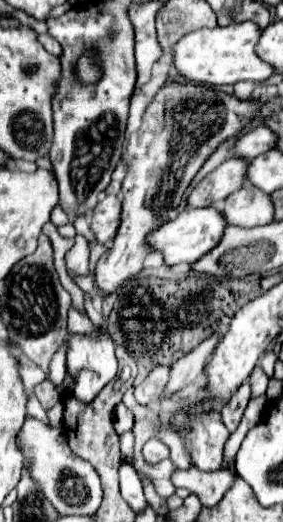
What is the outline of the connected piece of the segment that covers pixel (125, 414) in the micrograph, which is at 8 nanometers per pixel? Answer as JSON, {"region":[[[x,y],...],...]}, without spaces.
{"region":[[[118,403],[116,405],[116,421],[114,421],[114,427],[116,427],[116,433],[124,433],[124,431],[130,431],[134,425],[134,415],[132,411],[124,405],[124,403]]]}

